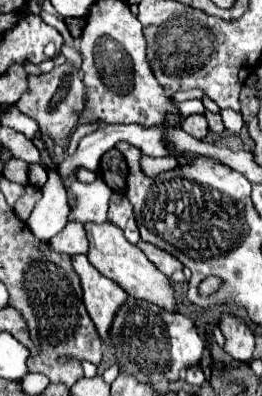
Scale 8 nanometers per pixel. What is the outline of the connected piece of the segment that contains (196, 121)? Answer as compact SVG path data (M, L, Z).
M190 116L182 122L180 126L182 130L186 130L188 134L192 134L194 138L202 138L206 136L206 130L208 130L208 124L206 124L206 118L204 116Z

